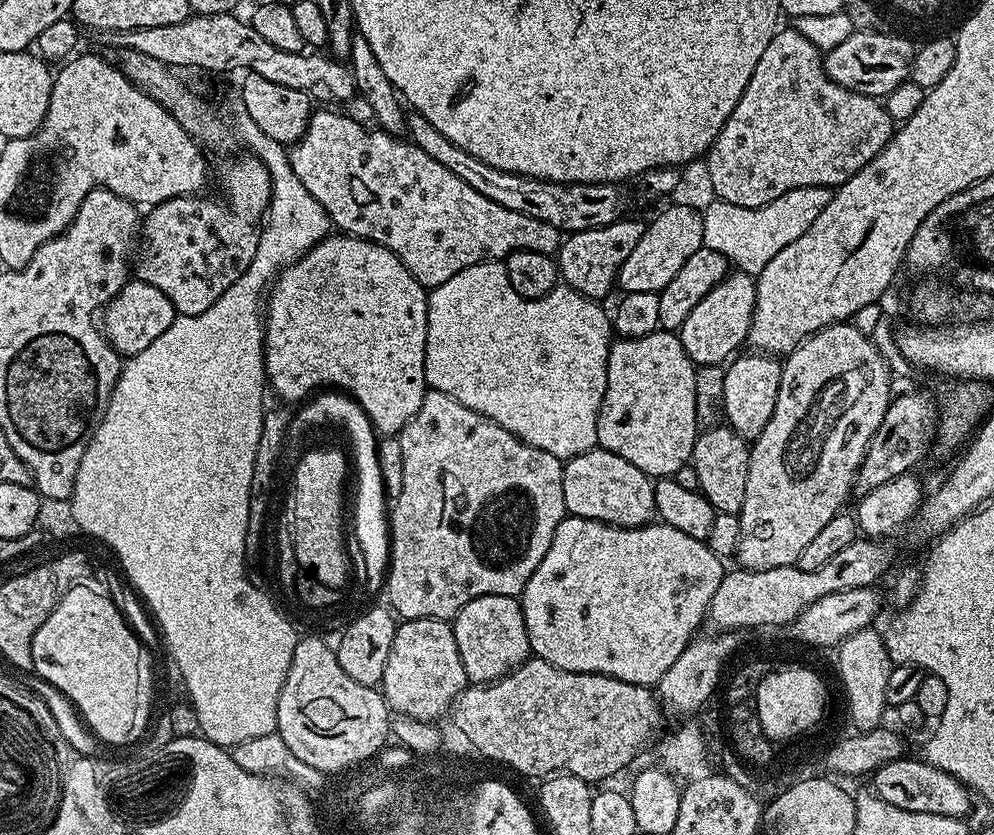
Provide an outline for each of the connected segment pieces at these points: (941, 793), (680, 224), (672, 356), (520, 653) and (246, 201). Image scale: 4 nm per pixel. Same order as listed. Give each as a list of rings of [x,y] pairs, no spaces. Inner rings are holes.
[[[901,758],[894,762],[886,762],[884,766],[871,773],[871,791],[882,797],[890,806],[898,806],[898,810],[914,810],[918,814],[946,814],[947,816],[967,817],[967,812],[972,808],[973,793],[958,778],[954,778],[946,770],[935,768],[927,759],[908,760]]]
[[[672,204],[664,208],[651,221],[647,221],[642,238],[630,250],[630,258],[622,262],[620,267],[619,287],[625,293],[632,291],[661,292],[668,285],[670,278],[682,270],[686,258],[694,254],[694,250],[704,247],[702,238],[701,209],[691,208],[688,204]]]
[[[657,330],[636,339],[612,341],[606,394],[598,410],[599,447],[626,458],[647,476],[672,478],[692,459],[698,435],[694,410],[694,374],[697,365],[686,354],[679,335]]]
[[[515,596],[474,598],[451,621],[458,654],[472,684],[490,684],[529,659],[532,647],[526,634],[526,622]]]
[[[244,156],[224,172],[224,204],[220,200],[207,200],[204,194],[179,196],[151,205],[143,217],[142,239],[134,256],[135,279],[162,290],[181,316],[210,310],[248,272],[250,262],[254,262],[272,183],[259,158]]]

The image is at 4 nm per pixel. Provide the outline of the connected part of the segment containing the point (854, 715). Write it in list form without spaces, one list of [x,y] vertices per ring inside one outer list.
[[[873,627],[856,631],[841,643],[836,650],[838,654],[838,674],[846,692],[850,718],[855,729],[868,731],[879,727],[883,723],[885,710],[888,710],[886,700],[887,679],[894,661],[889,657],[885,648],[883,635]]]

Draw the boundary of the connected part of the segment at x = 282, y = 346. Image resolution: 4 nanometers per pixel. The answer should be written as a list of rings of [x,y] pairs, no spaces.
[[[329,234],[325,240],[314,245],[301,260],[288,268],[272,281],[266,296],[264,317],[264,374],[267,383],[284,400],[304,402],[317,390],[339,390],[351,396],[360,404],[370,423],[381,437],[396,436],[418,414],[426,391],[424,383],[424,355],[426,354],[426,330],[428,329],[428,292],[417,282],[414,274],[386,246],[378,246],[369,240],[347,234]]]

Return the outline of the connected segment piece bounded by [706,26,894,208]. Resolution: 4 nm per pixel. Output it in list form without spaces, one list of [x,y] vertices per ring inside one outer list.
[[[792,26],[781,27],[770,38],[770,46],[762,50],[738,106],[707,150],[708,184],[716,191],[715,199],[751,208],[766,206],[790,190],[810,186],[835,189],[874,159],[888,145],[893,131],[892,116],[877,97],[851,92],[831,80],[824,69],[824,56],[814,42]]]

